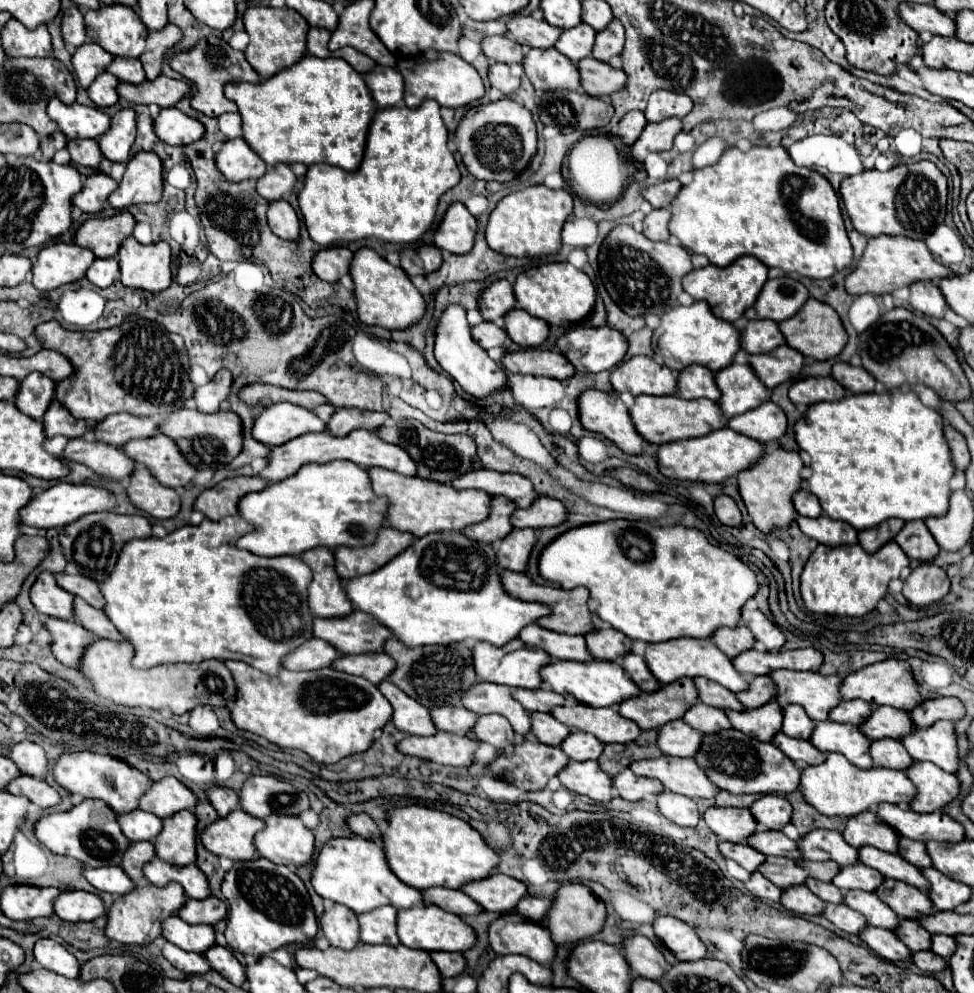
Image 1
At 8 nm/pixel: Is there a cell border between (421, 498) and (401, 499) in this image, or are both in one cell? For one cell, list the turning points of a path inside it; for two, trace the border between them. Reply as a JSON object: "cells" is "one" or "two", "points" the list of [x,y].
{"cells":"one","points":[[405,496]]}

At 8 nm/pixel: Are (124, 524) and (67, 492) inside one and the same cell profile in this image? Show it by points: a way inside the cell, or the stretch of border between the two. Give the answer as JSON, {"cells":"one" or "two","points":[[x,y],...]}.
{"cells":"two","points":[[63,527],[70,525],[73,521],[77,521],[83,515],[111,511]]}

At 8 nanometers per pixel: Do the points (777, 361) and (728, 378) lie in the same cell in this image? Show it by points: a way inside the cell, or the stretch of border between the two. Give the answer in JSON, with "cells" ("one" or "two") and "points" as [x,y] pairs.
{"cells":"two","points":[[748,364],[751,365],[751,367],[753,367],[755,373],[757,373],[757,375],[759,376],[759,379],[761,379],[761,381],[769,389]]}

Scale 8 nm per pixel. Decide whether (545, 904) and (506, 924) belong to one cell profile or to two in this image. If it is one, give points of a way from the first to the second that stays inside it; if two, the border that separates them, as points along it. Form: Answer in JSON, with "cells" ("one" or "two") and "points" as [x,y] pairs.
{"cells":"two","points":[[516,910],[516,912],[520,913],[523,917],[526,917],[527,919],[530,919],[531,921],[537,923],[542,923]]}

